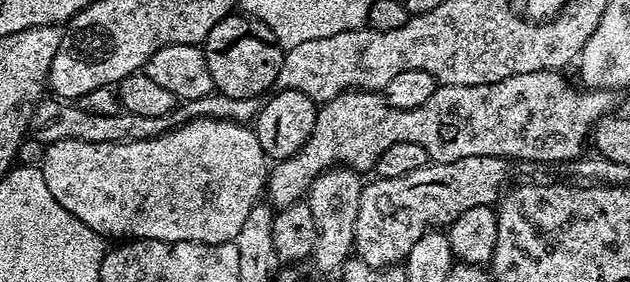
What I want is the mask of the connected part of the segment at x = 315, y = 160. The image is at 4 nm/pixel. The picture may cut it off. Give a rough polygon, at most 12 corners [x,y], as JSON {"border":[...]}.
{"border":[[559,70],[440,85],[420,107],[341,91],[267,202],[329,167],[371,172],[398,141],[434,163],[571,164],[613,92]]}

